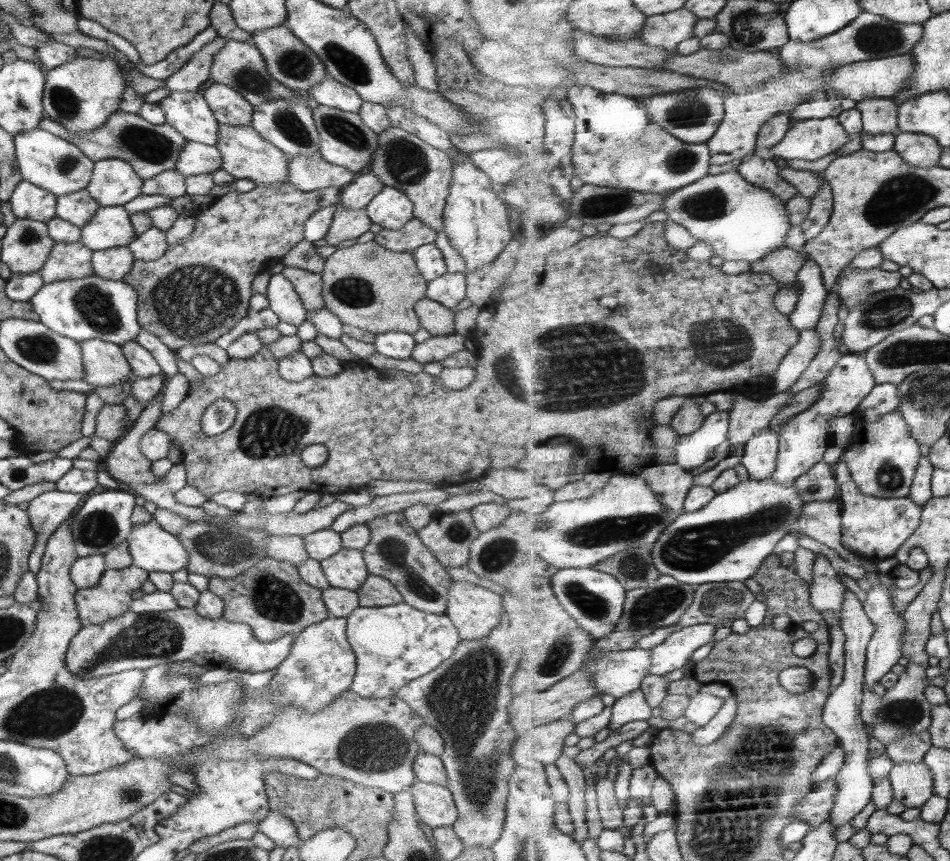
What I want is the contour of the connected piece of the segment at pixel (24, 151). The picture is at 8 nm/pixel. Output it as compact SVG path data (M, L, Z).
M40 127L18 132L13 136L19 171L24 180L58 196L85 189L90 182L94 161L75 144L54 136Z

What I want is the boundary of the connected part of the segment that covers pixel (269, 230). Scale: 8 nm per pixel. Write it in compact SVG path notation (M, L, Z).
M284 181L274 187L260 185L249 192L240 193L233 189L214 198L208 207L196 213L194 231L188 239L168 245L164 255L156 260L134 259L124 281L138 293L137 322L174 352L186 346L215 342L220 336L226 336L238 320L250 312L254 277L268 270L270 260L280 260L288 250L292 250L304 238L304 222L320 207L338 204L341 191L338 187L328 186L306 192Z

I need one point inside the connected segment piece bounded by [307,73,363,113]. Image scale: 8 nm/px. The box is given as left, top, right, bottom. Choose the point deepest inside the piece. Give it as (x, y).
(329, 92)

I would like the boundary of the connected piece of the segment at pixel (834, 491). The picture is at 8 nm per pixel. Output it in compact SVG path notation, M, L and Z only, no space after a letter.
M820 462L811 472L795 482L806 504L816 501L832 501L840 497L841 486L835 468L828 462Z

